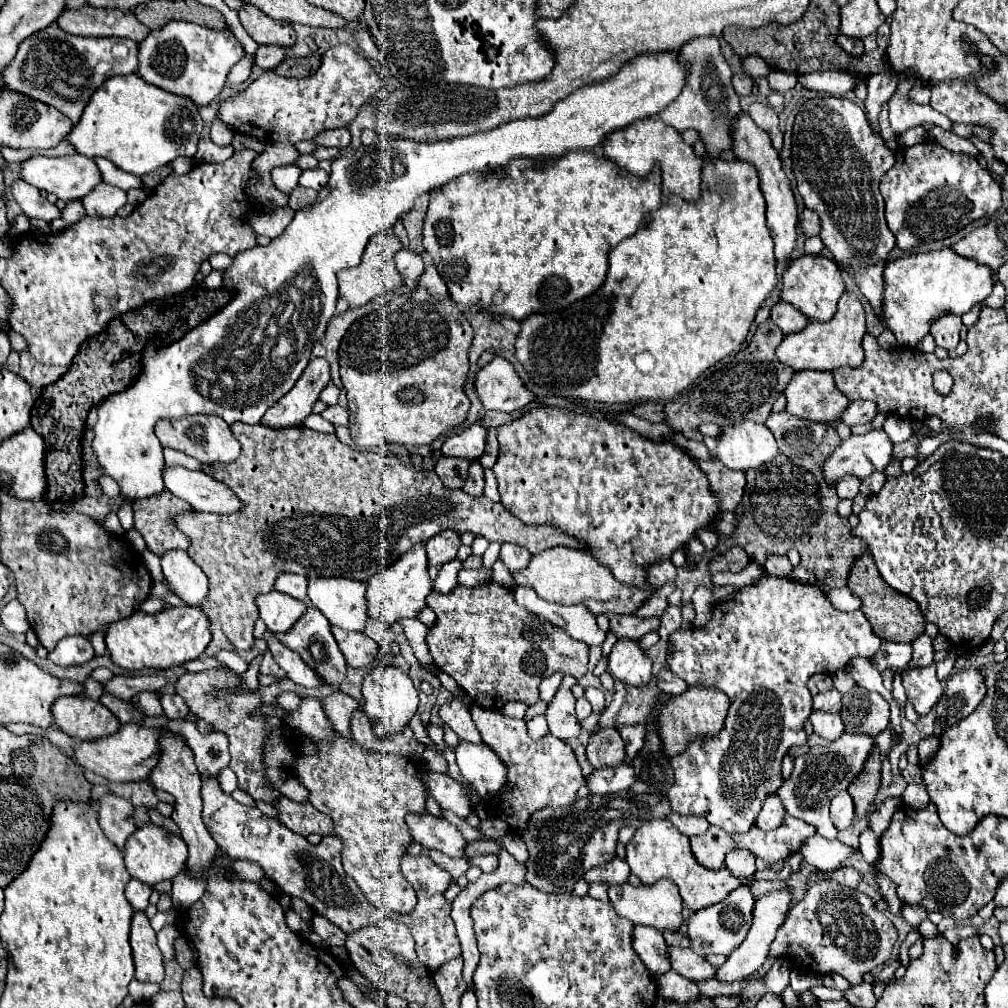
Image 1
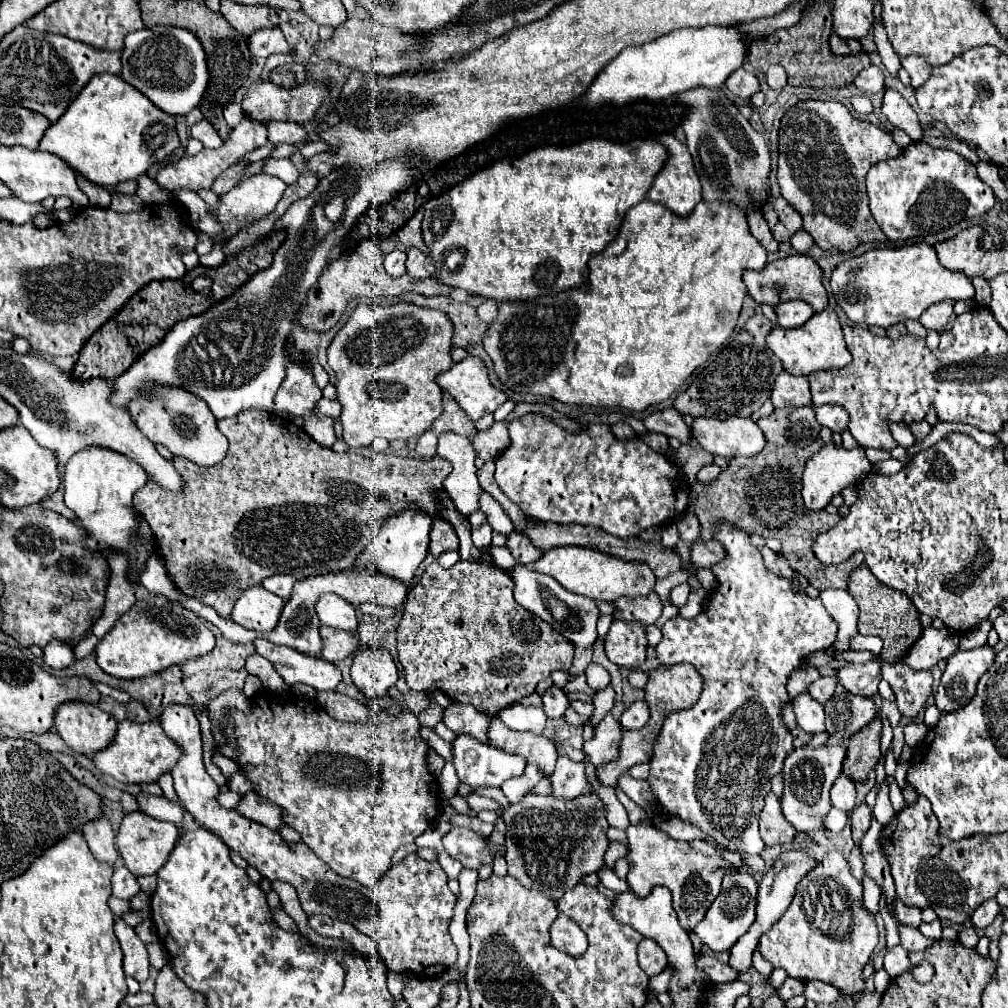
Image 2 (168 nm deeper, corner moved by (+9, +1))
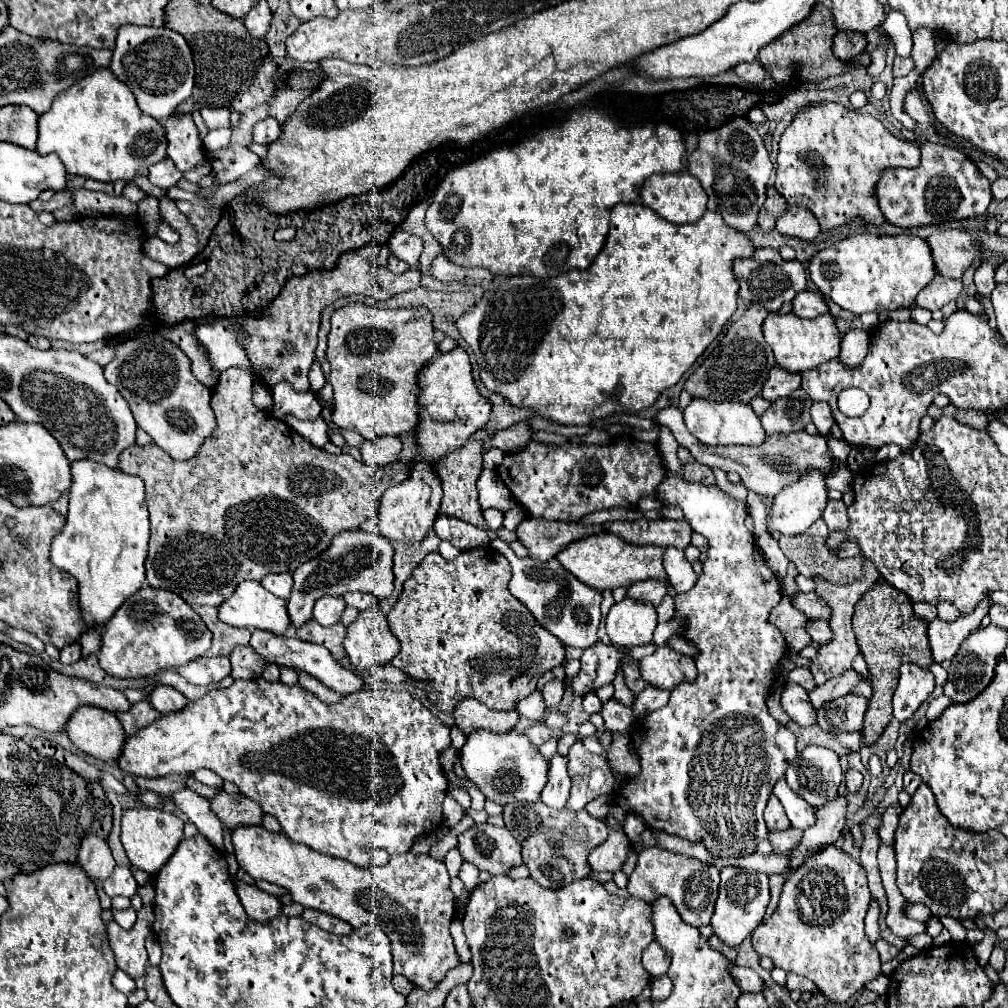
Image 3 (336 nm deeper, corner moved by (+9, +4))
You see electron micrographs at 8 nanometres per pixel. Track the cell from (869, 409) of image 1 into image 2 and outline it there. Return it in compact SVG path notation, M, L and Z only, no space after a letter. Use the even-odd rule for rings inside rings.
M820 405L818 409L816 409L816 419L822 423L822 425L826 425L826 427L830 427L832 431L836 431L836 433L842 433L846 427L848 427L848 411L844 409L844 407L840 407L840 405Z

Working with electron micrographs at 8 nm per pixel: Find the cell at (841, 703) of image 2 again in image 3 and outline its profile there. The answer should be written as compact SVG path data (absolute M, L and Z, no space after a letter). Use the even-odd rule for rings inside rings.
M856 694L840 696L820 708L820 712L816 714L818 726L830 734L860 730L866 708L868 708L868 700L862 696Z

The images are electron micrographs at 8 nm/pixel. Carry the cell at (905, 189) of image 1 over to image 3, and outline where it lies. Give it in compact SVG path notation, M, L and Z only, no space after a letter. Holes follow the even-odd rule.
M922 144L922 158L918 168L888 168L884 170L880 182L876 184L878 204L884 212L884 218L900 228L914 228L914 226L928 226L928 224L942 224L950 220L964 220L964 218L978 218L986 214L986 208L992 200L992 190L988 178L984 178L978 166L960 150L940 144Z

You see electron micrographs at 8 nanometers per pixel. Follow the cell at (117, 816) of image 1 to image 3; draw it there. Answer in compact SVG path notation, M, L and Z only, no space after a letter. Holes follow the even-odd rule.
M86 836L82 840L78 852L78 864L90 880L106 880L116 866L106 840L98 836Z

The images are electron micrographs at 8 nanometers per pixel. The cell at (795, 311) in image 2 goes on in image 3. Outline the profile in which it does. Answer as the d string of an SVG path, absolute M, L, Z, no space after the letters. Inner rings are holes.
M800 292L794 298L794 314L800 318L818 318L822 314L828 314L828 304L824 300L824 296L820 296L818 292Z

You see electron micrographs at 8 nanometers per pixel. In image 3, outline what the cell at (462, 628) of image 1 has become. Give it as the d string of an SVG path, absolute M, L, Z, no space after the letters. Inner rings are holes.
M492 546L462 550L454 560L444 560L438 552L430 552L404 582L404 590L388 614L388 624L402 644L390 664L406 672L410 678L406 684L422 690L440 712L452 714L464 698L476 698L494 710L512 710L536 690L544 672L564 662L560 640L536 624L528 608L508 592L508 582L510 564ZM526 664L530 664L528 670L524 670Z

